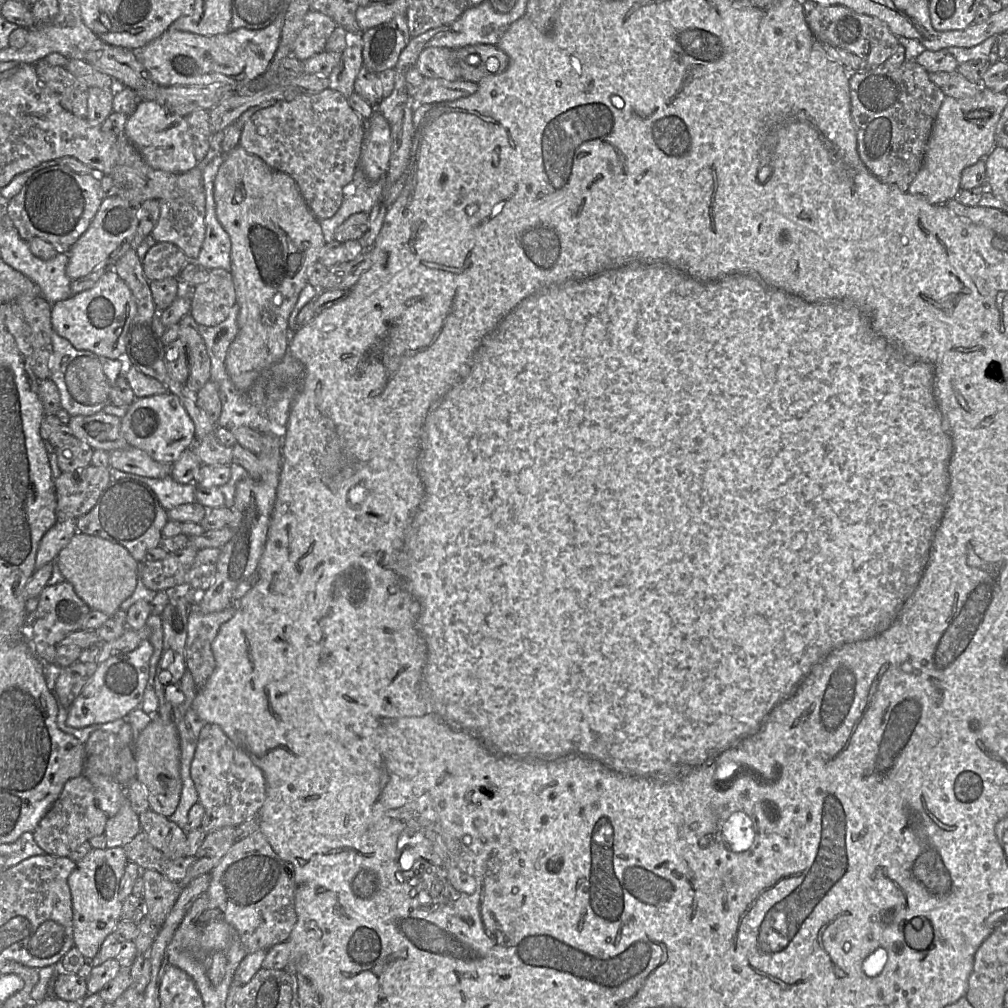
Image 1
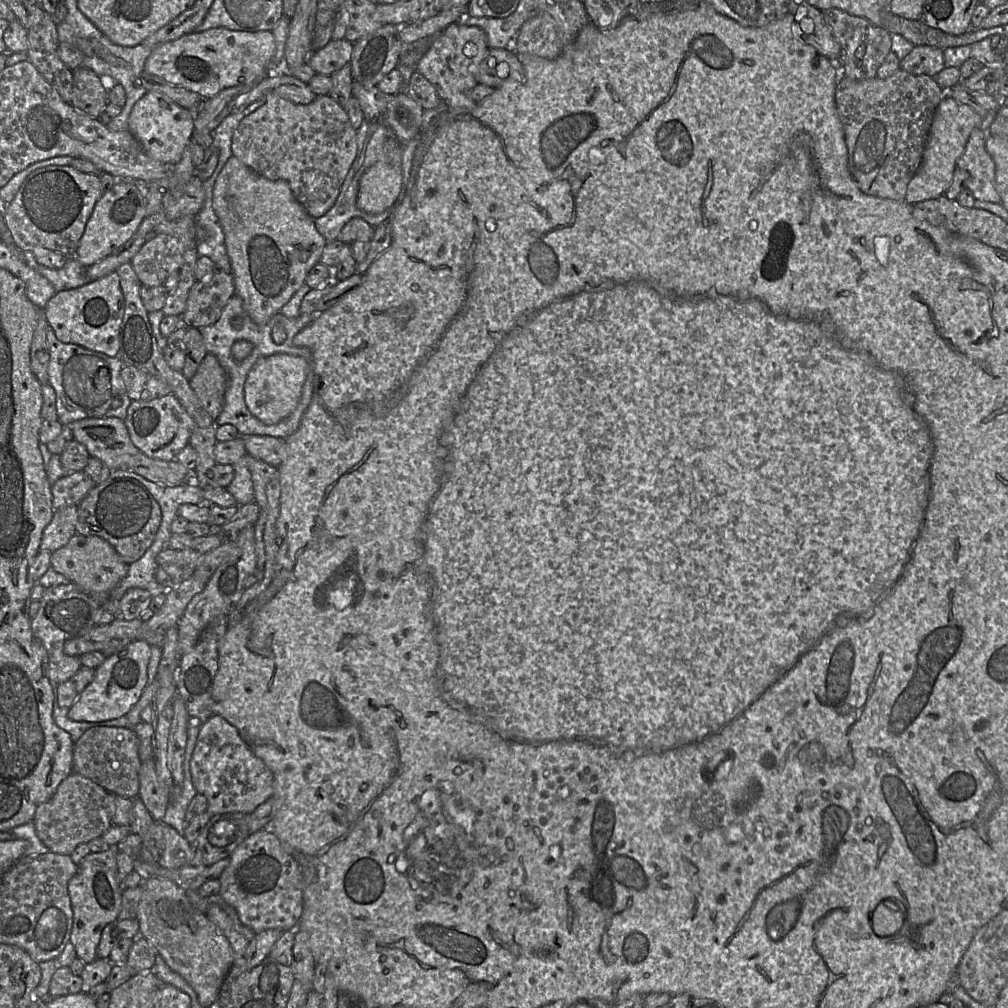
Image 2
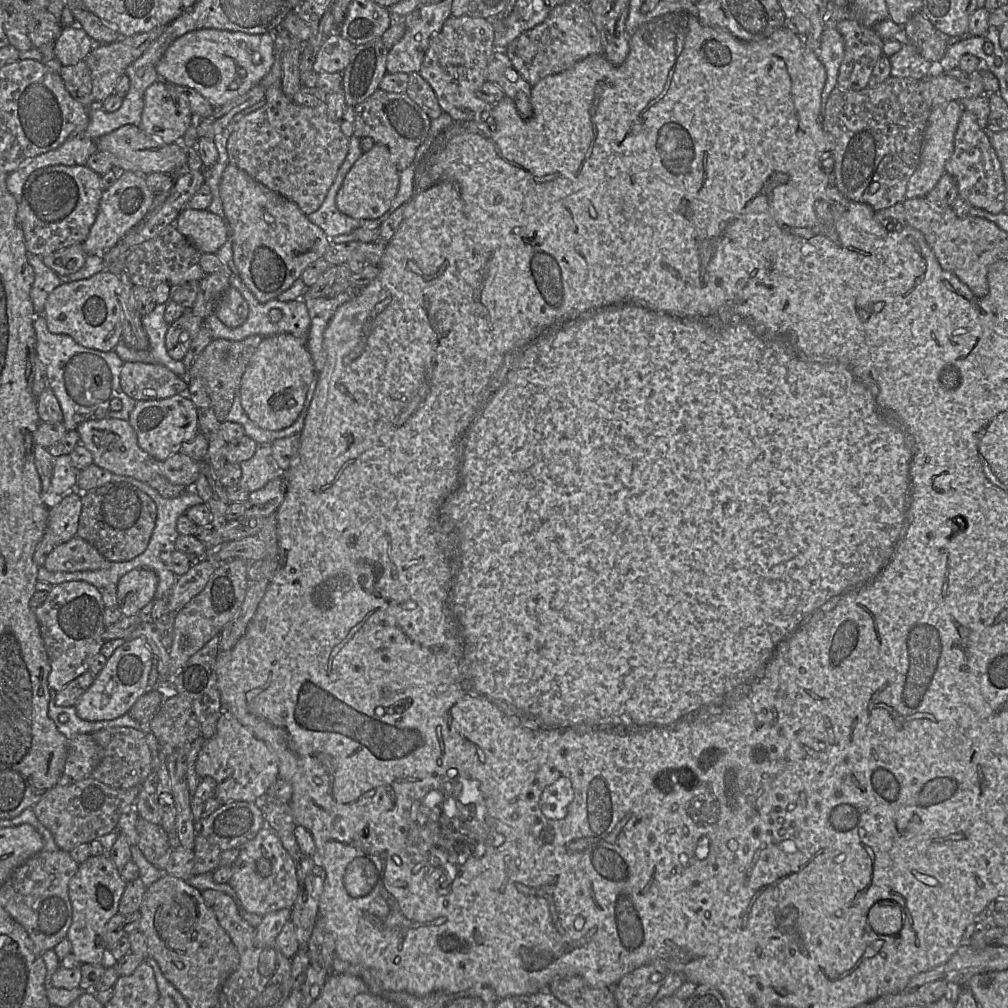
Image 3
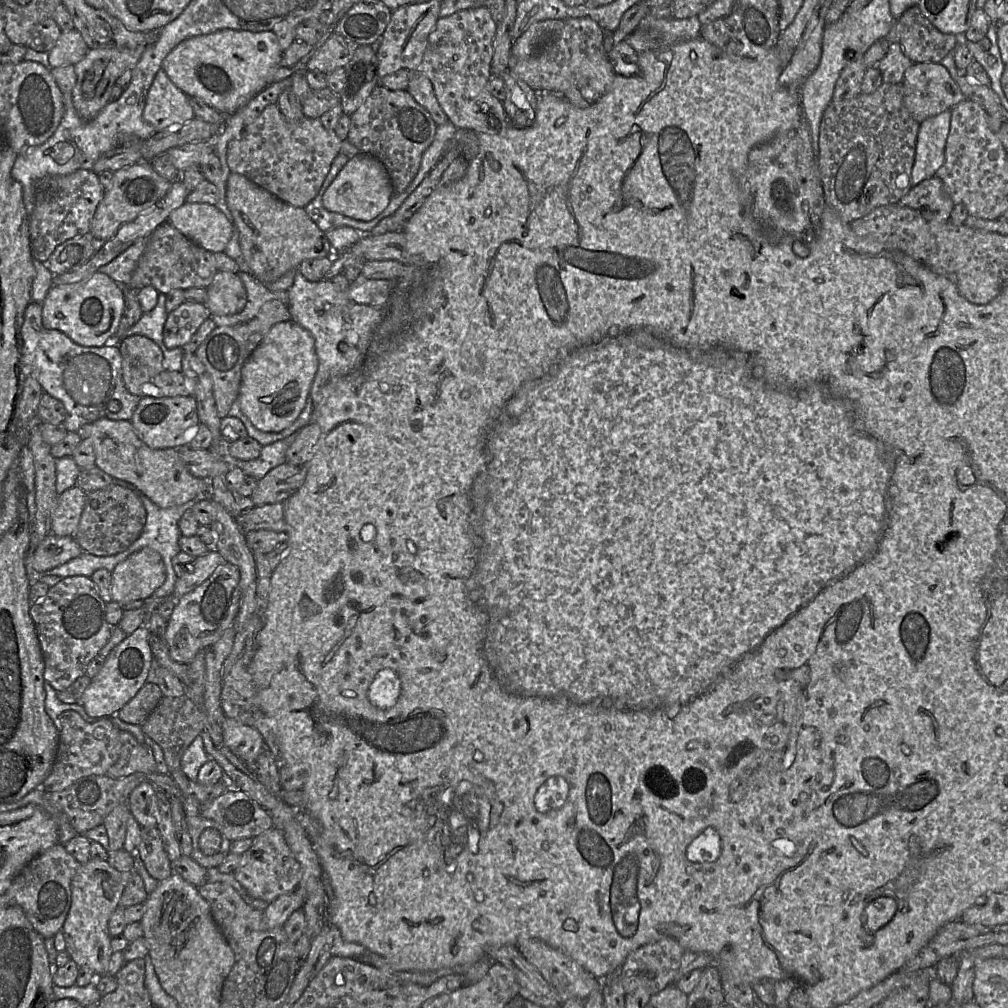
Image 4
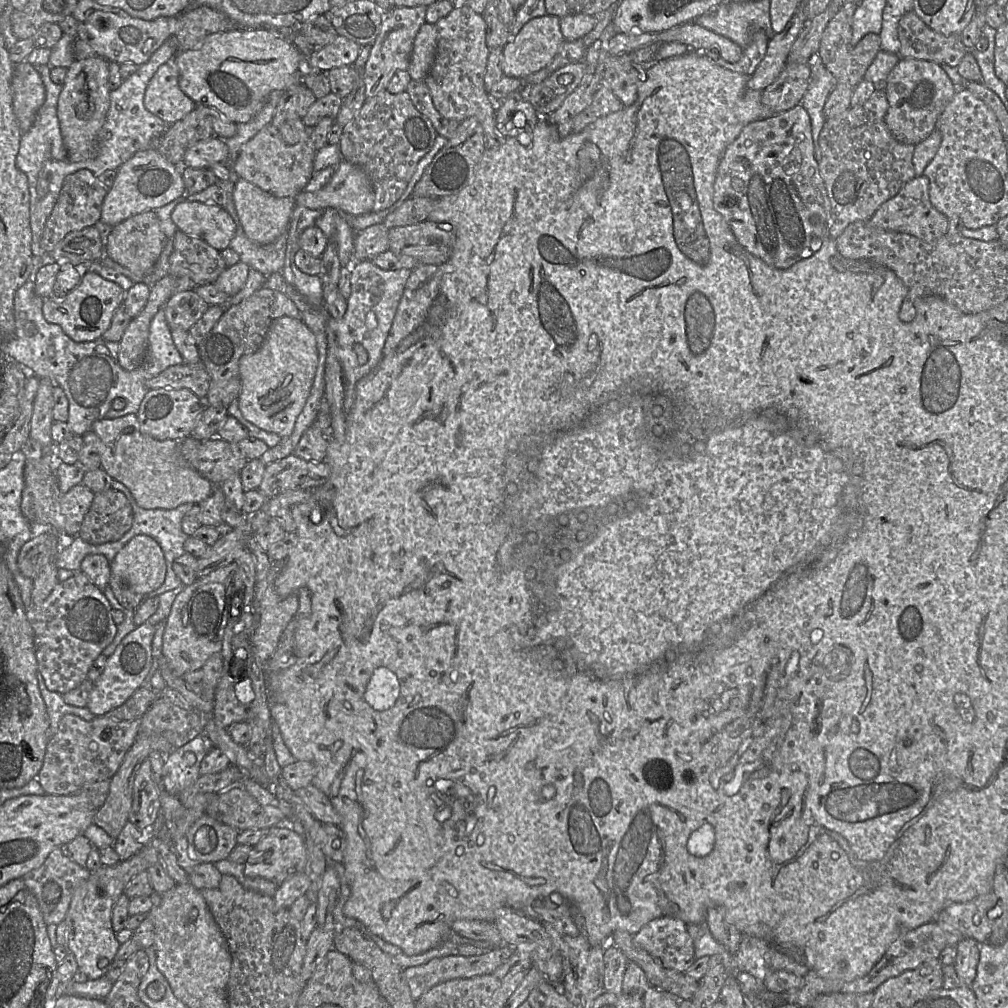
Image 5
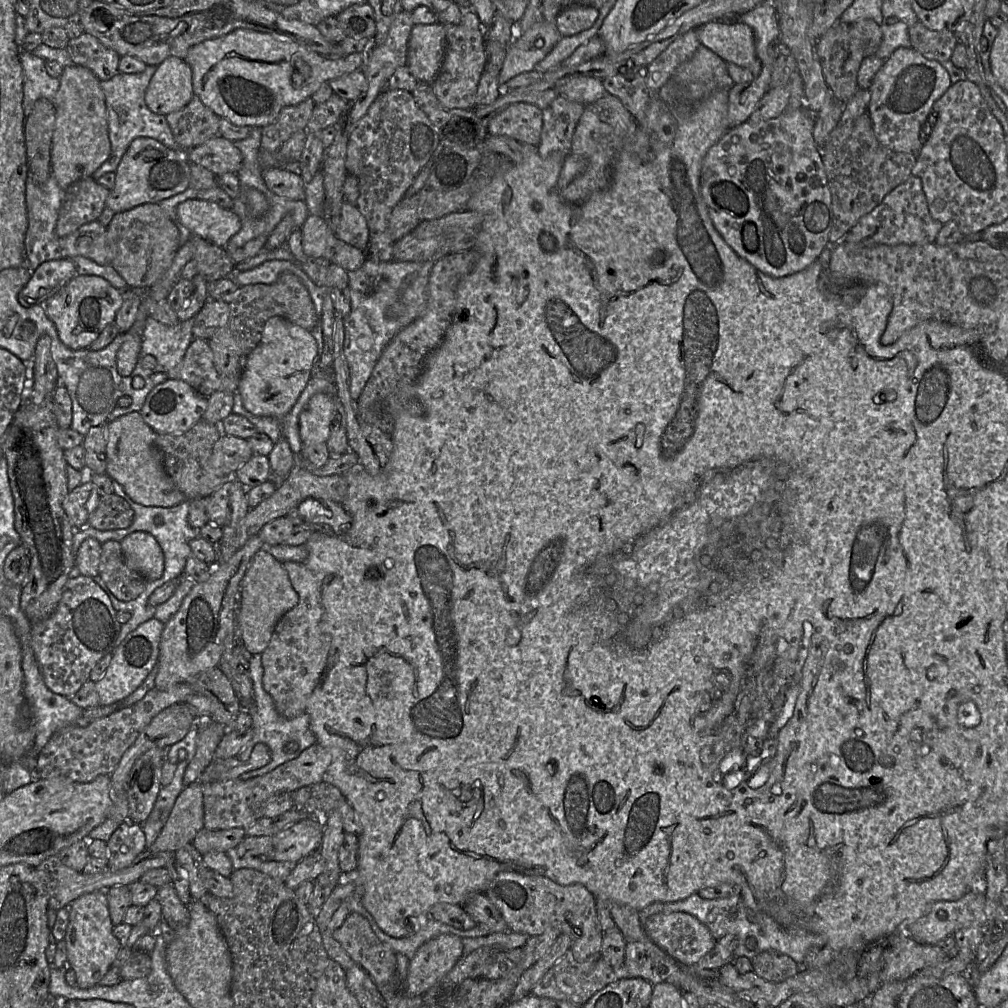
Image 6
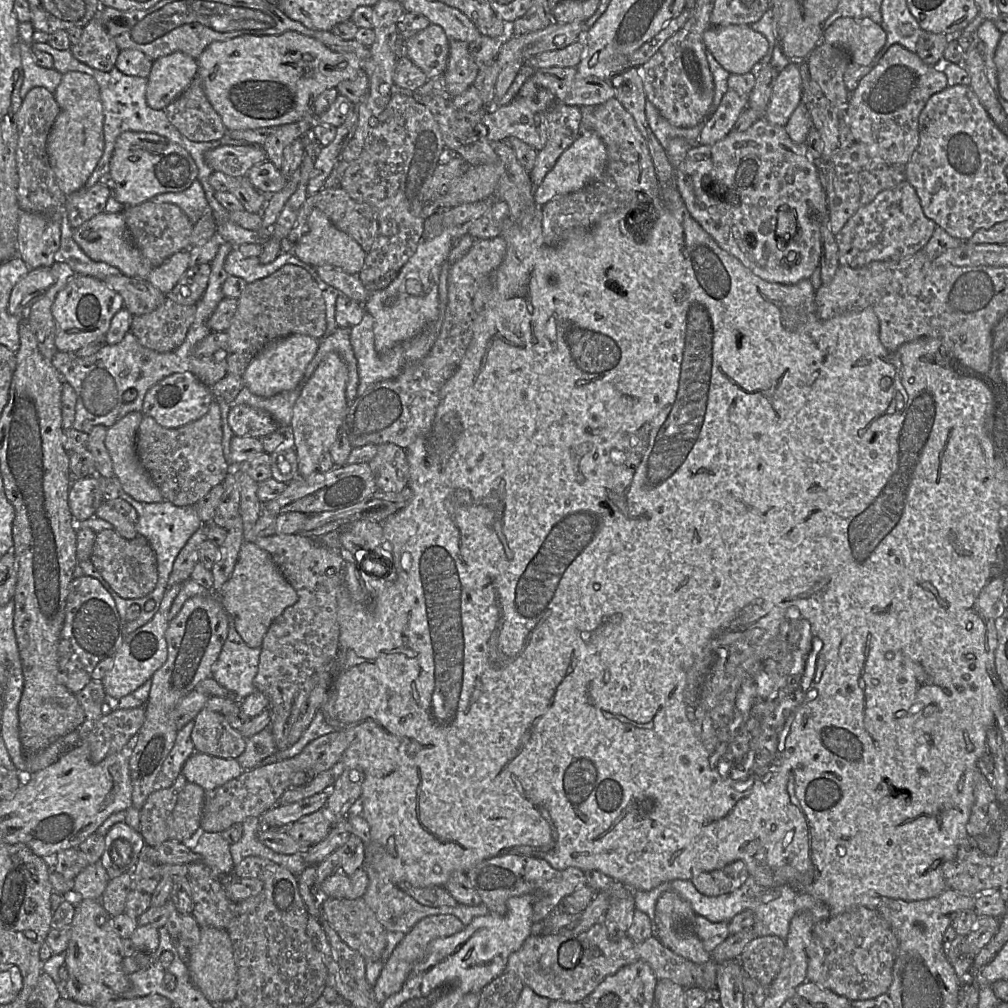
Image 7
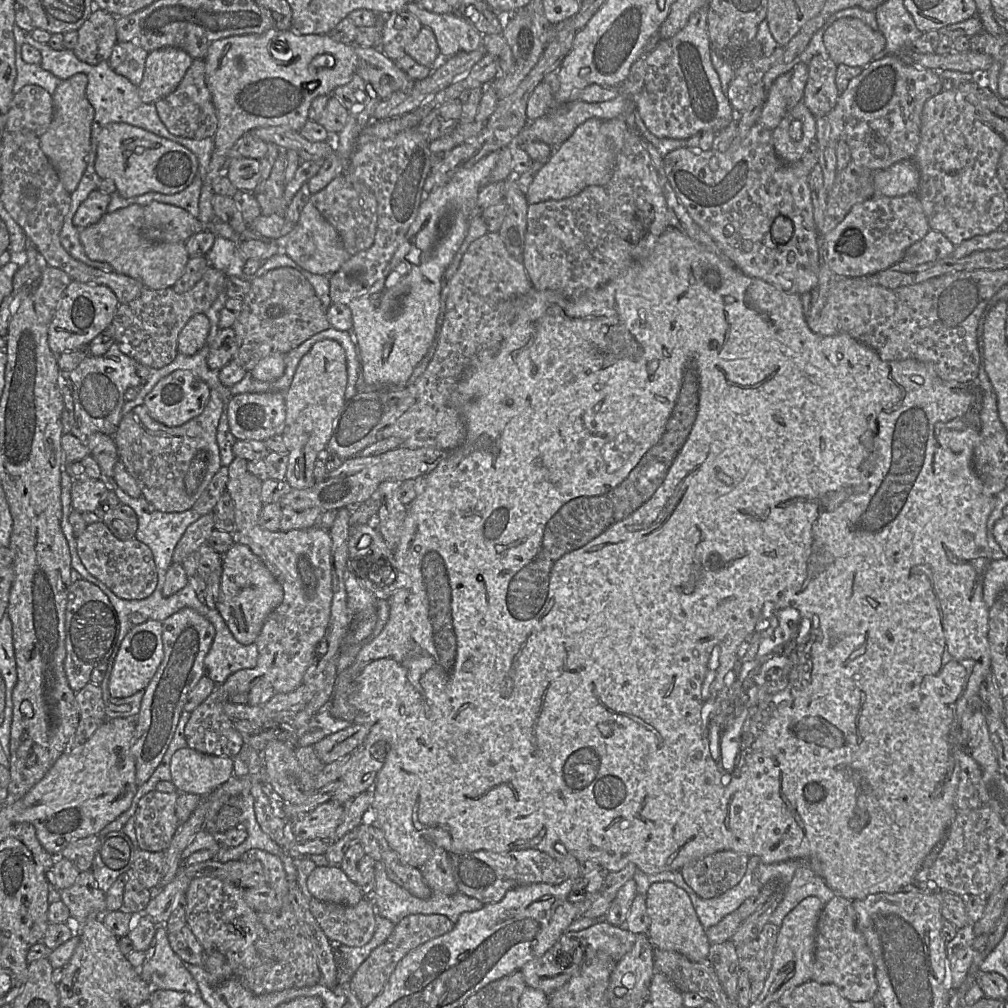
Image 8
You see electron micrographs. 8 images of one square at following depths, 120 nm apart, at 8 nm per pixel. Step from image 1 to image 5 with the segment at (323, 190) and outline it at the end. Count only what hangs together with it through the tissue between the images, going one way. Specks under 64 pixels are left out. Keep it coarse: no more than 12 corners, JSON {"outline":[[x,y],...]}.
{"outline":[[269,123],[231,169],[277,197],[294,198],[314,174],[309,136],[289,145]]}

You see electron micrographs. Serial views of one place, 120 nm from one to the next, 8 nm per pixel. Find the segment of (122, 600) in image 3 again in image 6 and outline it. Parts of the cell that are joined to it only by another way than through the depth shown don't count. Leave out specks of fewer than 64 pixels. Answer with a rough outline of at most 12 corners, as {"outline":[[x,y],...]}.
{"outline":[[149,533],[121,542],[127,566],[147,581],[164,572],[164,553]]}

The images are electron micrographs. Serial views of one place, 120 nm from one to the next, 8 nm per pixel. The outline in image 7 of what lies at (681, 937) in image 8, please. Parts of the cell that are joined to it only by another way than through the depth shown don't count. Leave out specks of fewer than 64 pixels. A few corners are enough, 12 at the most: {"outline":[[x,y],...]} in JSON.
{"outline":[[676,892],[655,906],[654,936],[676,955],[696,964],[711,960],[687,928],[695,915]]}

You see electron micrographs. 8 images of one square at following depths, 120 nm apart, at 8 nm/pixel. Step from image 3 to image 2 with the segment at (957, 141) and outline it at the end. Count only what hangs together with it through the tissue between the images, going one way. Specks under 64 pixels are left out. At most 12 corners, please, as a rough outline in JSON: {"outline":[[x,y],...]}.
{"outline":[[980,128],[971,131],[956,167],[969,172],[976,200],[1001,203],[995,163]]}

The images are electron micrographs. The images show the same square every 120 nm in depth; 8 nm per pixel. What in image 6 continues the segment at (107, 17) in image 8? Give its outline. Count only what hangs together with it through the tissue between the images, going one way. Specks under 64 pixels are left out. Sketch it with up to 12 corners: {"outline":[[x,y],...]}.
{"outline":[[83,32],[65,48],[100,81],[119,72],[120,55]]}

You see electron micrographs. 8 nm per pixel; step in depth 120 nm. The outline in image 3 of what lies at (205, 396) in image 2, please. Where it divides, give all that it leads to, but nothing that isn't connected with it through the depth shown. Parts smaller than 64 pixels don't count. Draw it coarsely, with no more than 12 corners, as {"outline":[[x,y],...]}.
{"outline":[[263,338],[212,339],[184,378],[204,382],[225,418]]}

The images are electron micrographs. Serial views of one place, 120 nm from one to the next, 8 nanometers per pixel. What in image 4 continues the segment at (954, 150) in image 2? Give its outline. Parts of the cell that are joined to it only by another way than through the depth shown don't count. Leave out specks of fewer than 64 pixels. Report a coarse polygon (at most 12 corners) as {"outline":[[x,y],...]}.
{"outline":[[951,109],[920,123],[911,186],[945,161]]}

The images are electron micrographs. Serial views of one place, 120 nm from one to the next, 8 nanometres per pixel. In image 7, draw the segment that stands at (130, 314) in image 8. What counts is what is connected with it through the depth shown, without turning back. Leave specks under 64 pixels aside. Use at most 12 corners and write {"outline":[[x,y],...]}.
{"outline":[[166,297],[134,315],[129,332],[146,348],[183,343],[196,305]]}

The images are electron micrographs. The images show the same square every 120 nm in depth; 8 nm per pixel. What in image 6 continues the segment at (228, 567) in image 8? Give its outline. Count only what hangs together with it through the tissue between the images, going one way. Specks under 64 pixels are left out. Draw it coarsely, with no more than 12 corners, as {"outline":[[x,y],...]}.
{"outline":[[264,547],[240,582],[237,623],[262,654],[299,602],[287,571]]}

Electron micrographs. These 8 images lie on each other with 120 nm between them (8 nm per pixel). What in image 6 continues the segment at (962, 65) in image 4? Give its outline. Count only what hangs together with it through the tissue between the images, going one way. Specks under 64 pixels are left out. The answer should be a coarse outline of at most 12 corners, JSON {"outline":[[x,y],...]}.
{"outline":[[909,28],[913,49],[940,63],[951,59],[956,34],[930,30]]}

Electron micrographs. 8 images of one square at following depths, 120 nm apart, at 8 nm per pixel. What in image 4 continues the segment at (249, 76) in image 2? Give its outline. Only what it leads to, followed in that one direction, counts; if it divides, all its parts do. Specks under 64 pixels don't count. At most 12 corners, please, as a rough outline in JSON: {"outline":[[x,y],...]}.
{"outline":[[273,31],[183,40],[161,68],[230,116],[269,85]]}

